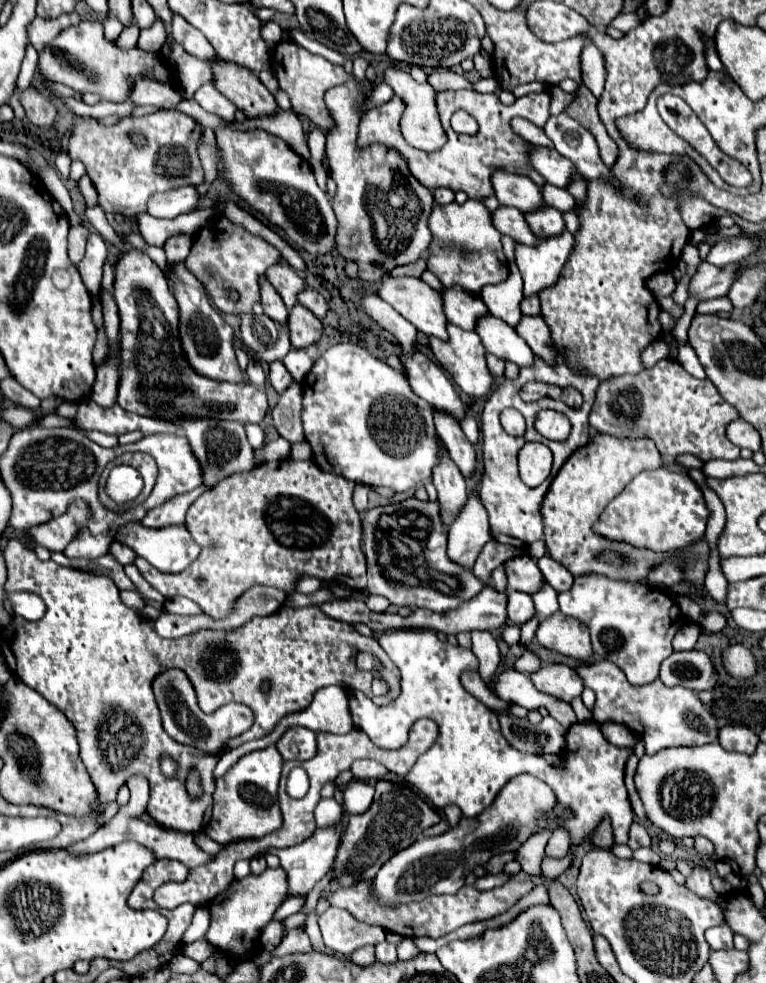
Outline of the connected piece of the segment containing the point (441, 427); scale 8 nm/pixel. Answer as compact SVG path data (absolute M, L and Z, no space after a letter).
M435 409L433 413L435 413L433 417L435 417L437 435L443 439L445 447L449 449L451 459L461 469L461 473L465 477L469 477L473 473L473 467L475 467L473 445L467 441L467 437L463 435L463 431L459 427L459 421L451 413L445 413L445 411L439 411L439 409Z

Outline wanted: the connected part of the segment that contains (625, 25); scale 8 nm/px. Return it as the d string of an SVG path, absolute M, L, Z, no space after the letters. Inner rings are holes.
M621 13L618 15L609 26L621 30L624 33L635 29L639 25L636 13Z

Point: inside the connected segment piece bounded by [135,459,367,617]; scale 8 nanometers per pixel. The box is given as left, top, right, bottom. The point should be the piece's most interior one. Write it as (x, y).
(294, 518)

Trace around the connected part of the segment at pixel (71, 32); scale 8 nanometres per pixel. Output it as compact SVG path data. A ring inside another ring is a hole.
M81 21L79 25L73 25L69 29L63 29L51 45L45 45L41 51L39 51L39 57L37 57L37 71L49 81L57 81L57 83L63 83L79 93L85 93L85 91L93 91L97 93L103 101L127 101L127 97L131 95L131 89L135 87L135 79L137 77L151 77L153 81L161 81L165 85L177 85L179 83L179 75L167 67L165 63L161 63L161 55L159 53L153 53L153 51L145 51L141 49L139 45L131 47L131 49L123 49L117 45L117 41L111 41L105 37L103 33L103 25L101 21ZM71 61L77 63L77 67L71 67Z

